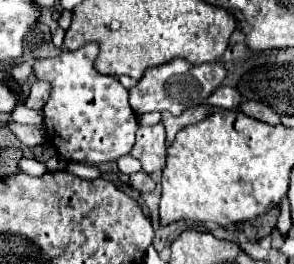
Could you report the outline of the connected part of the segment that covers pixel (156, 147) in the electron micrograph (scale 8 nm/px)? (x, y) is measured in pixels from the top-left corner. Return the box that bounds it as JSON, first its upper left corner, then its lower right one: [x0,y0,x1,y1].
[131,123,167,173]

